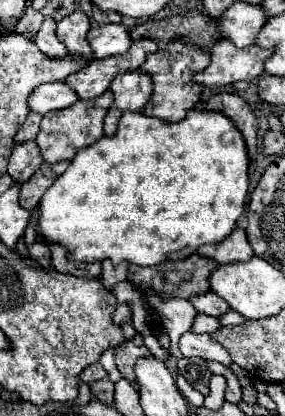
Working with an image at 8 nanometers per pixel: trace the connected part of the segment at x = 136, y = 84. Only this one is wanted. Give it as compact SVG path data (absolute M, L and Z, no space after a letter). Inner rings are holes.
M140 71L118 73L110 85L110 91L114 93L114 103L110 105L108 115L104 119L106 137L112 137L116 133L116 125L118 125L118 119L122 117L122 111L144 109L152 93L152 81L150 81L150 75Z

